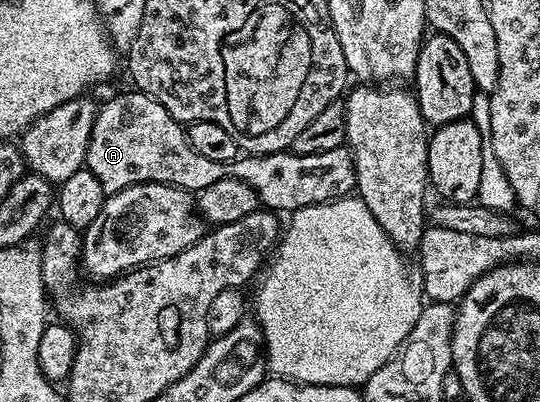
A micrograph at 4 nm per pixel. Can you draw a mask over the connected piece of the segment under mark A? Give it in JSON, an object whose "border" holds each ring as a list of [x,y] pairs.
{"border":[[[128,89],[124,95],[115,95],[107,104],[100,106],[95,112],[93,133],[89,137],[86,170],[101,181],[104,196],[117,193],[129,185],[138,183],[168,183],[173,187],[184,187],[186,191],[198,193],[215,181],[221,181],[227,176],[243,179],[258,192],[260,204],[264,208],[276,213],[294,213],[302,207],[317,205],[318,203],[332,203],[335,199],[346,199],[356,190],[355,162],[350,150],[346,146],[337,149],[325,149],[325,153],[305,153],[296,155],[294,151],[278,151],[272,155],[244,154],[234,163],[218,163],[209,161],[197,153],[187,140],[186,130],[170,115],[153,97],[143,91]]]}

